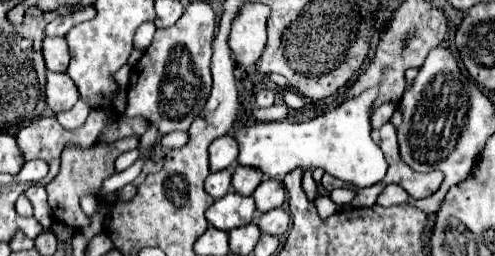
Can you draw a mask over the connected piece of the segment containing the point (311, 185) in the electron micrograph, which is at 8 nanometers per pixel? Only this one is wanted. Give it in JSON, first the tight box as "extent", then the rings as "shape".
{"extent":[302,172,318,202],"shape":[[[304,172],[304,176],[302,176],[302,188],[304,188],[308,200],[314,202],[316,196],[318,196],[318,192],[316,192],[316,182],[312,178],[312,172]]]}

